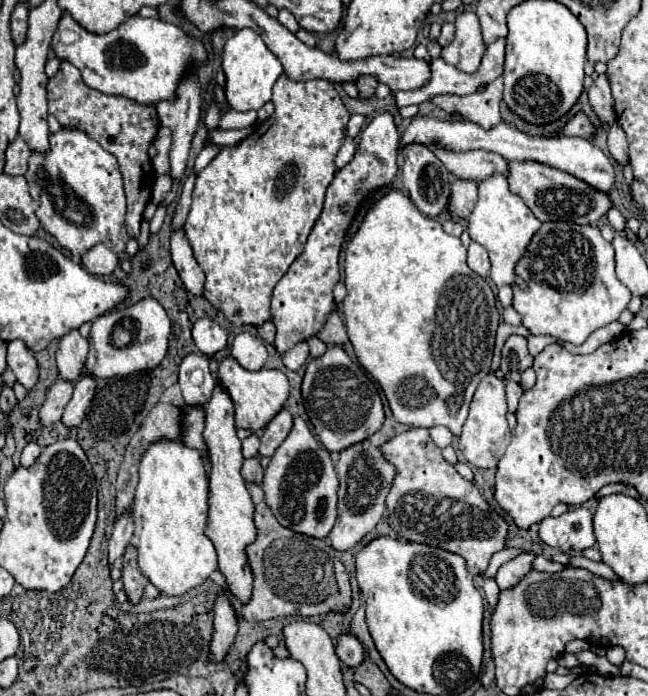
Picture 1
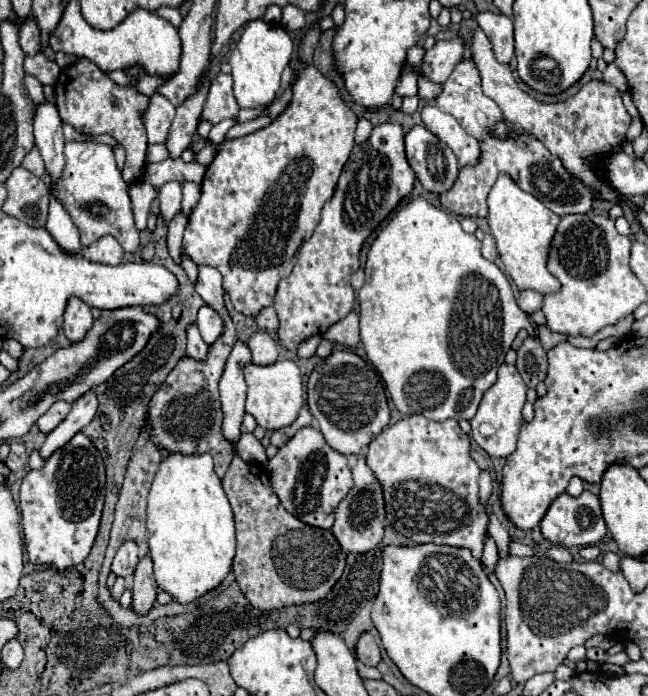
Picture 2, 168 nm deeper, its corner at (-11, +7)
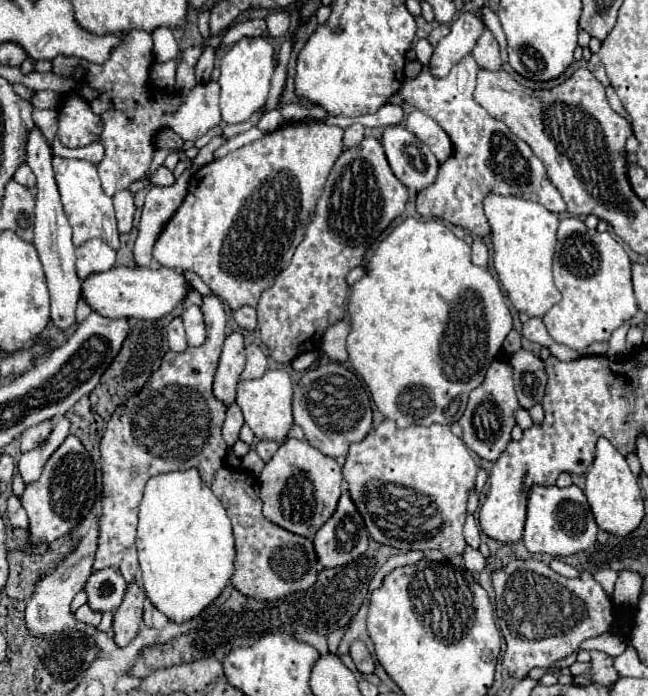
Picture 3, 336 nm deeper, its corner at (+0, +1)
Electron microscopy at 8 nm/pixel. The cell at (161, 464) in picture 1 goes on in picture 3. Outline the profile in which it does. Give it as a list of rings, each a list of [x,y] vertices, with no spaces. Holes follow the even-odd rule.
[[[194,468],[148,480],[140,502],[136,544],[148,600],[178,624],[196,618],[212,604],[234,574],[236,550],[230,518]]]

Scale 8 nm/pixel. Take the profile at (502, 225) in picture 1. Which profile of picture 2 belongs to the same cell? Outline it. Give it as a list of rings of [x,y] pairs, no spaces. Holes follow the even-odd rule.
[[[507,174],[499,176],[497,182],[493,184],[487,198],[487,206],[489,206],[487,222],[489,222],[491,234],[497,240],[499,258],[507,274],[517,284],[517,288],[519,290],[531,288],[541,294],[559,290],[559,282],[547,272],[547,252],[549,252],[551,236],[555,234],[557,222],[561,218],[555,212],[551,212],[541,200],[523,192]]]

